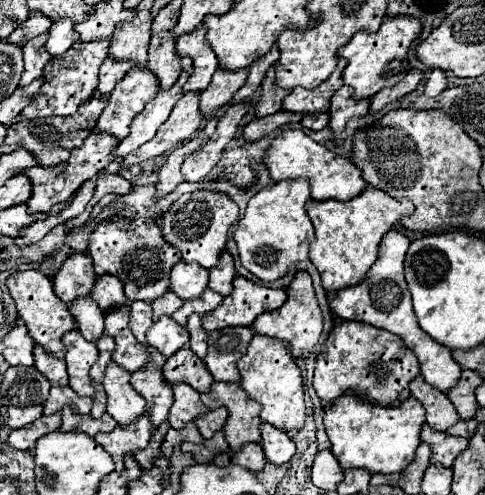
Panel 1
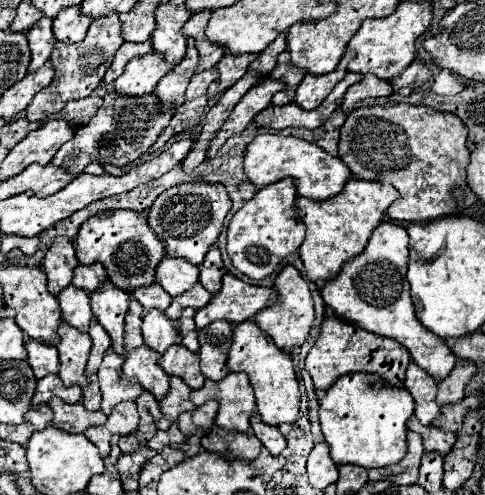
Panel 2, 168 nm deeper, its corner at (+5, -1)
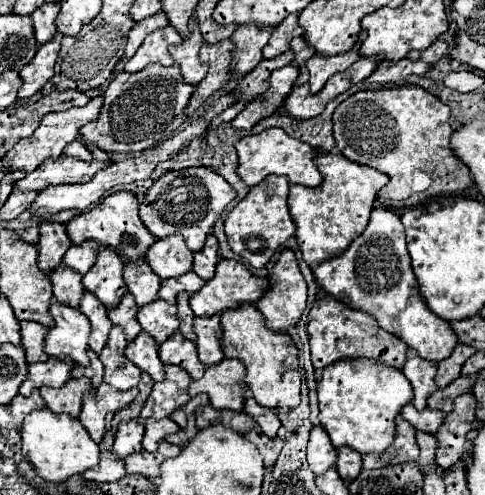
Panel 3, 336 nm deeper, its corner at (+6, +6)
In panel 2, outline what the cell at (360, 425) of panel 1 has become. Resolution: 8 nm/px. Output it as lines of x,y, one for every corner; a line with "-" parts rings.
345,374
323,396
319,420
331,458
337,466
355,464
361,468
383,468
397,464
407,452
407,420
415,404
405,388
389,388
371,374

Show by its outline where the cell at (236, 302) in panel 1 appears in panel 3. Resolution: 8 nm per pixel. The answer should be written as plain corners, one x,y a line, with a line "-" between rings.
222,259
216,265
216,275
204,283
204,289
190,295
190,309
196,313
196,317
212,317
212,315
218,315
226,309
238,307
242,303
258,301
266,289
268,289
268,279
252,275
240,261

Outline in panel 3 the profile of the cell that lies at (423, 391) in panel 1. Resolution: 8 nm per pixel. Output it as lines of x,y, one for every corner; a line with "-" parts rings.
408,349
408,357
406,357
406,363
402,367
402,373
408,377
408,381
414,387
412,403
418,411
422,411
426,407
426,399
438,389
436,381
434,381
436,367
438,367
438,363
426,361
426,359
418,357
418,353

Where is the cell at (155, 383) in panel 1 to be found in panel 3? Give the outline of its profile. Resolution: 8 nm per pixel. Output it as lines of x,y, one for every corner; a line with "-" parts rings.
142,331
134,341
128,343
124,353
136,367
146,371
154,381
164,381
164,363
158,357
158,343
148,333

